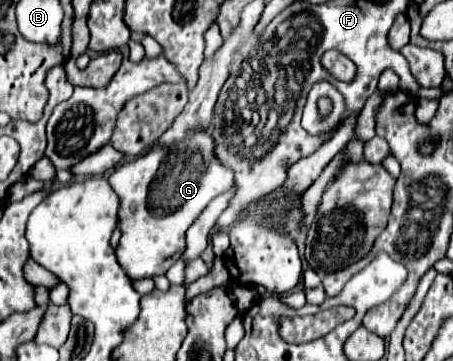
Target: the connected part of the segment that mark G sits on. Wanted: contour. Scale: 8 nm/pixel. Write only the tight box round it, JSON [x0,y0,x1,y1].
[108,129,234,279]

